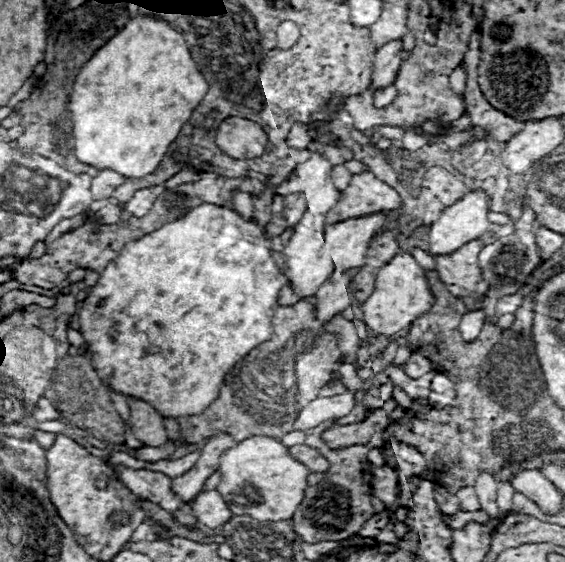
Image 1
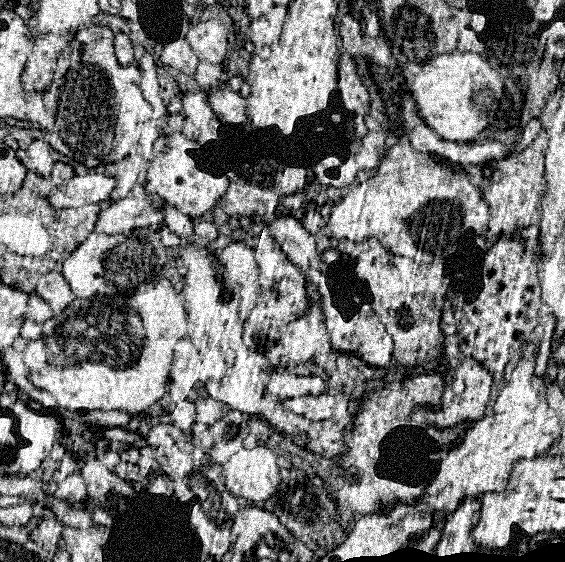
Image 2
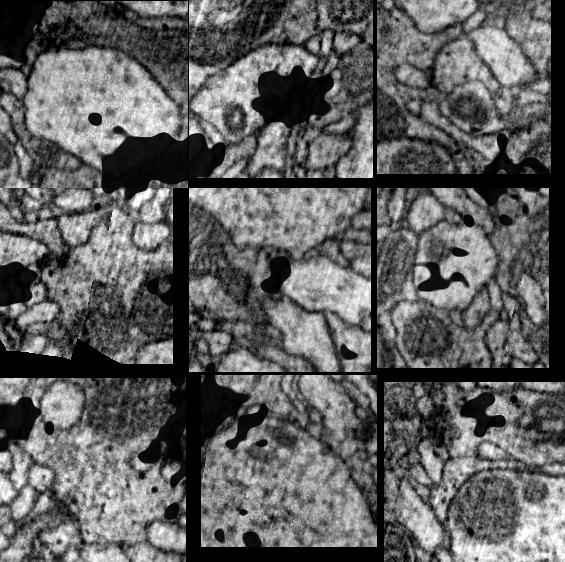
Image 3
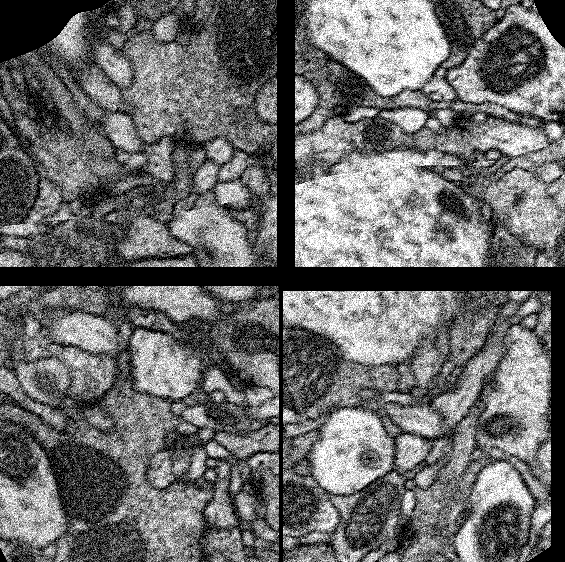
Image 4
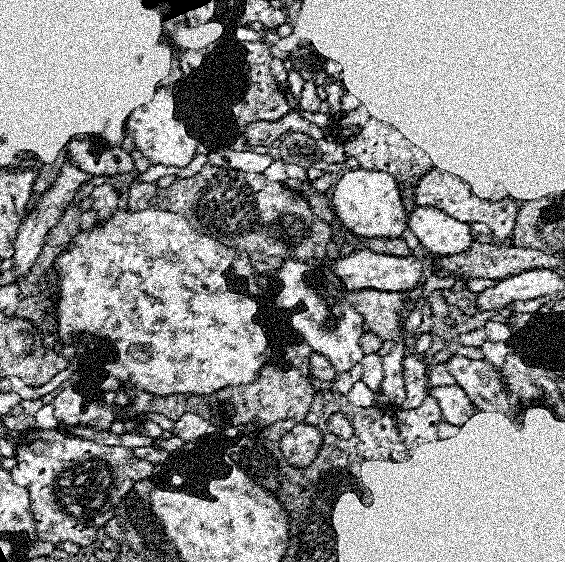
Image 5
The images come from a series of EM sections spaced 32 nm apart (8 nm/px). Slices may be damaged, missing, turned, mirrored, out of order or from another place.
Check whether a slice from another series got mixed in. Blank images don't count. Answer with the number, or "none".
2

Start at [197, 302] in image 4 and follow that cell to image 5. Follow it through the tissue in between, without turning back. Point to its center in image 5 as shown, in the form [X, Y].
[363, 270]

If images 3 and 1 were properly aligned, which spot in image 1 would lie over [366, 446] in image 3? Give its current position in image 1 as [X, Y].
[110, 223]

